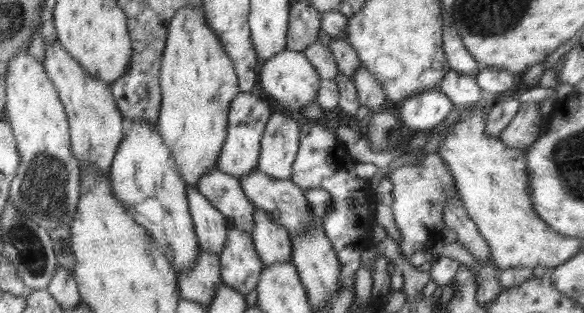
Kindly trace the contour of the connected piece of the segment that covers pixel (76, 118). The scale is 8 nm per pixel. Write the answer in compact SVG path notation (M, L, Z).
M58 41L45 46L43 67L64 105L69 122L72 154L78 159L79 169L90 167L84 166L84 163L92 163L92 167L98 167L101 174L108 176L116 149L124 137L124 117L112 96L111 84L98 77L92 77Z

